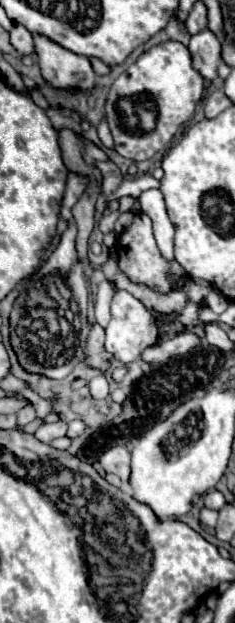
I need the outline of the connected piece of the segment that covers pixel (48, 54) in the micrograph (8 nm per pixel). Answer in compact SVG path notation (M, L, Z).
M33 34L35 52L43 78L55 88L91 90L95 86L95 72L85 56L79 56L43 34Z

